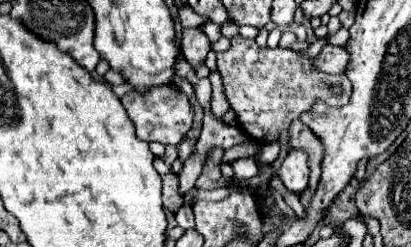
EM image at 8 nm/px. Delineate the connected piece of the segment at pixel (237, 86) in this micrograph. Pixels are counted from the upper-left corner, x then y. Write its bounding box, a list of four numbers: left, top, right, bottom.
[217,36,351,174]

